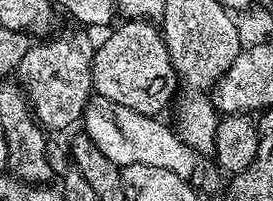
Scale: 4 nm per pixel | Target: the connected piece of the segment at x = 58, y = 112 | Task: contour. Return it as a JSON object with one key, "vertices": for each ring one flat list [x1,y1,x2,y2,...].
{"vertices":[[78,31,82,32,62,32,59,36,51,35,31,43,16,71,17,83,32,105,34,117,50,134,62,134,58,132,64,131,69,124,77,125,94,92,92,62,96,44,90,41,89,31]]}

